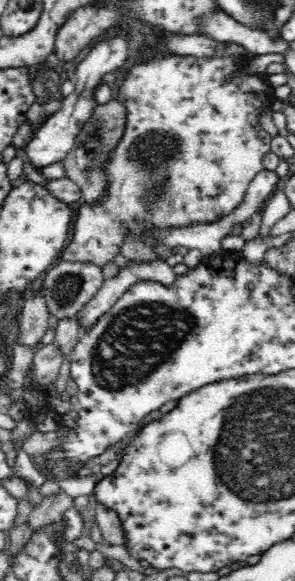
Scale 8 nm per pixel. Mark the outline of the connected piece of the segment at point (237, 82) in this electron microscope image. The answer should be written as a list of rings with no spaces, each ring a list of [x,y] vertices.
[[[166,54],[160,59],[152,58],[131,67],[116,95],[116,100],[126,110],[124,135],[122,135],[121,141],[118,141],[118,145],[109,151],[107,160],[101,165],[107,185],[105,192],[99,200],[92,203],[84,202],[78,207],[74,229],[72,229],[72,240],[63,249],[59,260],[69,261],[70,263],[93,263],[96,267],[104,269],[106,265],[116,261],[116,257],[121,254],[120,245],[124,245],[124,241],[128,237],[141,241],[149,248],[158,247],[160,242],[154,236],[148,236],[150,231],[154,231],[154,229],[155,231],[160,231],[160,229],[180,229],[180,227],[190,227],[190,225],[214,223],[214,221],[220,221],[220,219],[232,215],[232,211],[238,209],[240,203],[244,203],[249,183],[252,183],[253,177],[265,170],[264,157],[270,153],[272,143],[267,131],[260,124],[260,115],[264,111],[270,110],[271,105],[274,105],[274,101],[279,100],[274,92],[275,87],[272,86],[270,80],[266,77],[266,73],[248,74],[246,72],[245,69],[249,62],[242,60],[238,54],[220,54],[219,56],[204,57]]]

